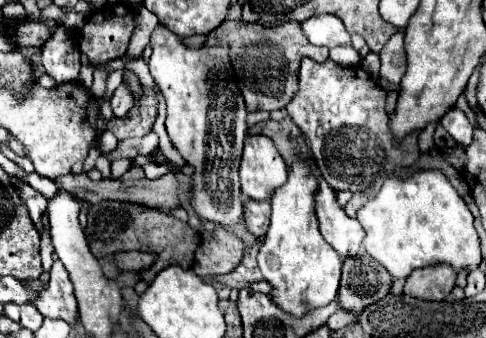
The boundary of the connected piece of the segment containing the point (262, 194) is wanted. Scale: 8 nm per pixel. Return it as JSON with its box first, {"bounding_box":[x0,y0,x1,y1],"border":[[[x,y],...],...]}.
{"bounding_box":[240,136,286,200],"border":[[[246,136],[240,164],[242,194],[252,200],[268,200],[286,182],[286,164],[272,140],[266,136]]]}

